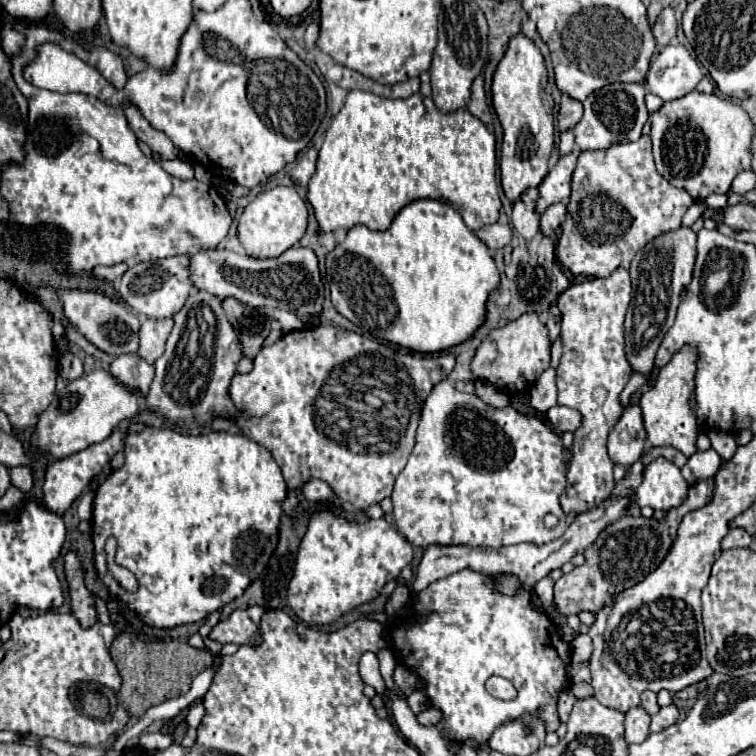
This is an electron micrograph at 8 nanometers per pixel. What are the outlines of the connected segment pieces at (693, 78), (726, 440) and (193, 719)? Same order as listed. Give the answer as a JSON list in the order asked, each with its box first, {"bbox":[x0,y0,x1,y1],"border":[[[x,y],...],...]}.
[{"bbox":[647,42,703,100],"border":[[[671,42],[651,60],[647,72],[647,86],[661,100],[675,100],[699,84],[703,72],[699,64],[691,58],[687,48],[679,42]]]},{"bbox":[708,430,737,460],"border":[[[712,430],[709,432],[708,437],[711,441],[711,447],[725,460],[731,460],[735,450],[737,450],[737,444],[735,444],[735,438],[732,434],[723,432],[720,430]]]},{"bbox":[187,702,205,728],"border":[[[195,702],[195,704],[191,706],[189,714],[187,714],[187,724],[189,724],[189,728],[197,728],[199,722],[201,722],[201,718],[203,718],[203,714],[205,714],[205,706],[203,706],[201,702]]]}]

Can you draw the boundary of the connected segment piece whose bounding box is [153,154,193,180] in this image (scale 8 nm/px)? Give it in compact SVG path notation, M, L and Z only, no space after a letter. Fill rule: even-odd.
M153 154L153 158L169 172L169 174L173 174L173 176L177 176L177 178L181 178L181 180L191 180L193 178L193 166L191 164L187 164L187 162L183 162L183 160L171 160L171 162L163 162L157 154Z

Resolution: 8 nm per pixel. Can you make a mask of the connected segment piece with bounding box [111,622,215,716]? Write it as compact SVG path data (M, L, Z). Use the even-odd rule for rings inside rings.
M127 622L125 630L115 636L111 644L111 656L123 678L123 686L117 698L123 704L123 708L133 716L143 716L147 708L161 704L169 698L177 698L179 694L185 694L191 686L191 680L203 670L207 670L209 666L213 666L215 660L209 650L197 650L179 640L145 642L137 636L137 630L131 626L131 622ZM149 658L157 658L157 660L149 660Z

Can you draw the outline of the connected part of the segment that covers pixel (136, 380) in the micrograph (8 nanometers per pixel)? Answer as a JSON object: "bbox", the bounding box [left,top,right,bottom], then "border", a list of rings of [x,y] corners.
{"bbox":[109,354,155,396],"border":[[[121,354],[111,362],[109,372],[115,374],[115,378],[119,378],[123,384],[139,390],[141,396],[145,396],[153,380],[155,366],[143,360],[139,354]]]}

